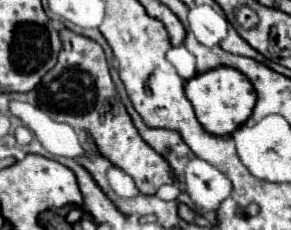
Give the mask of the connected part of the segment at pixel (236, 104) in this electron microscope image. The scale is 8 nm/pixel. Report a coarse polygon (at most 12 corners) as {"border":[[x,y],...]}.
{"border":[[217,66],[187,80],[197,120],[215,136],[245,124],[247,76]]}

